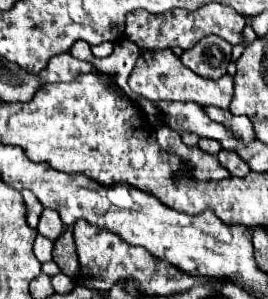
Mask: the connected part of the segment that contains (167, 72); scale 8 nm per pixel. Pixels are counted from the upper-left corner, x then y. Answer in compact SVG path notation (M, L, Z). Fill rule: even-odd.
M161 49L153 53L141 53L129 77L129 87L137 95L151 101L193 101L203 107L215 105L215 107L227 109L233 95L233 77L223 75L219 81L203 79L195 75L191 69L187 69L171 49Z

